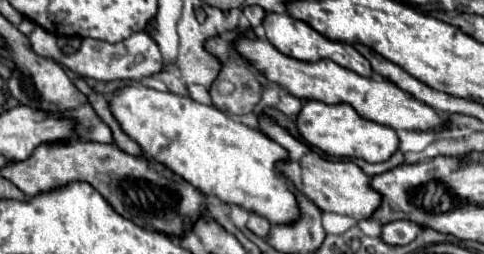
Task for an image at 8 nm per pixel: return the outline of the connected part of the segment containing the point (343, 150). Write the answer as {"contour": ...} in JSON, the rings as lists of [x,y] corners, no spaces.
{"contour":[[[307,101],[301,113],[297,115],[295,123],[307,143],[319,147],[321,151],[333,157],[357,157],[357,159],[365,159],[367,163],[381,163],[387,161],[399,149],[399,137],[395,129],[363,119],[347,103],[329,105],[323,101]]]}

